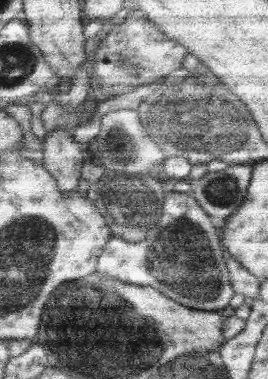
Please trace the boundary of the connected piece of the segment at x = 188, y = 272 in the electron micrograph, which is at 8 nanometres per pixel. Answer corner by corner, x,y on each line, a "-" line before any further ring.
173,192
165,200
159,224
149,230
143,242
133,244
115,236
109,240
101,254
97,274
125,284
161,288
165,296
195,310
223,312
229,310
229,302
237,290
233,288
233,276
229,272
221,236
219,224
213,216
209,216
209,212
205,212
201,202
197,202
191,192

